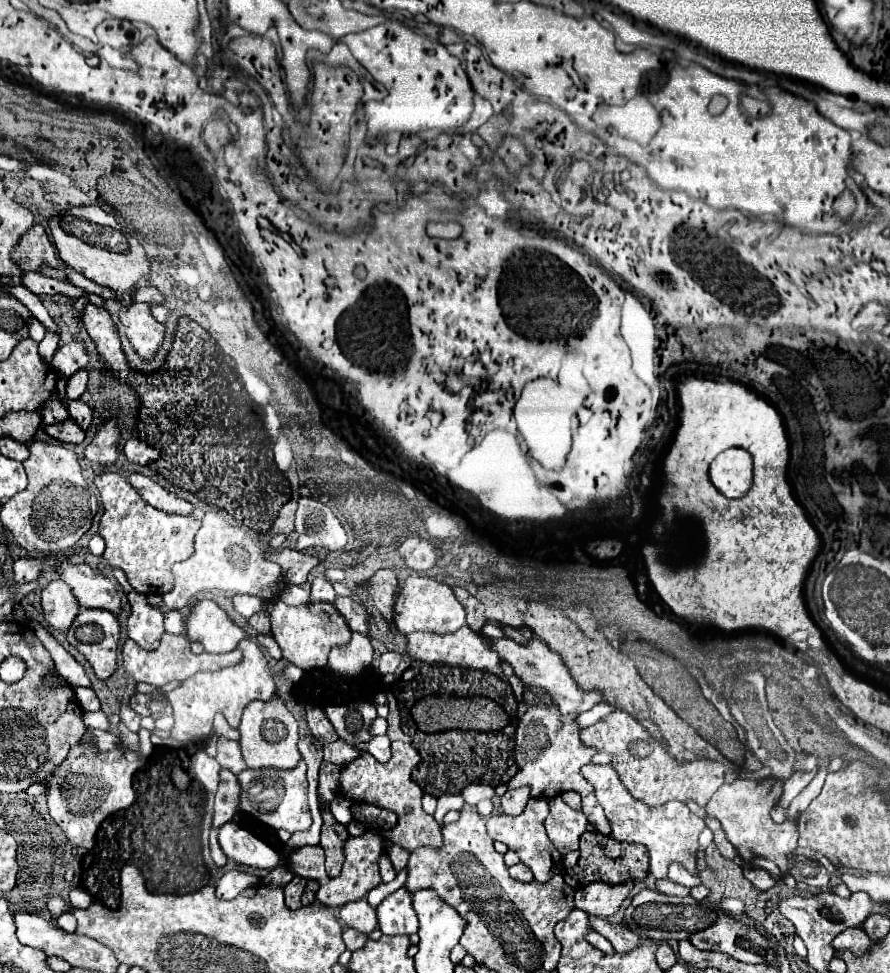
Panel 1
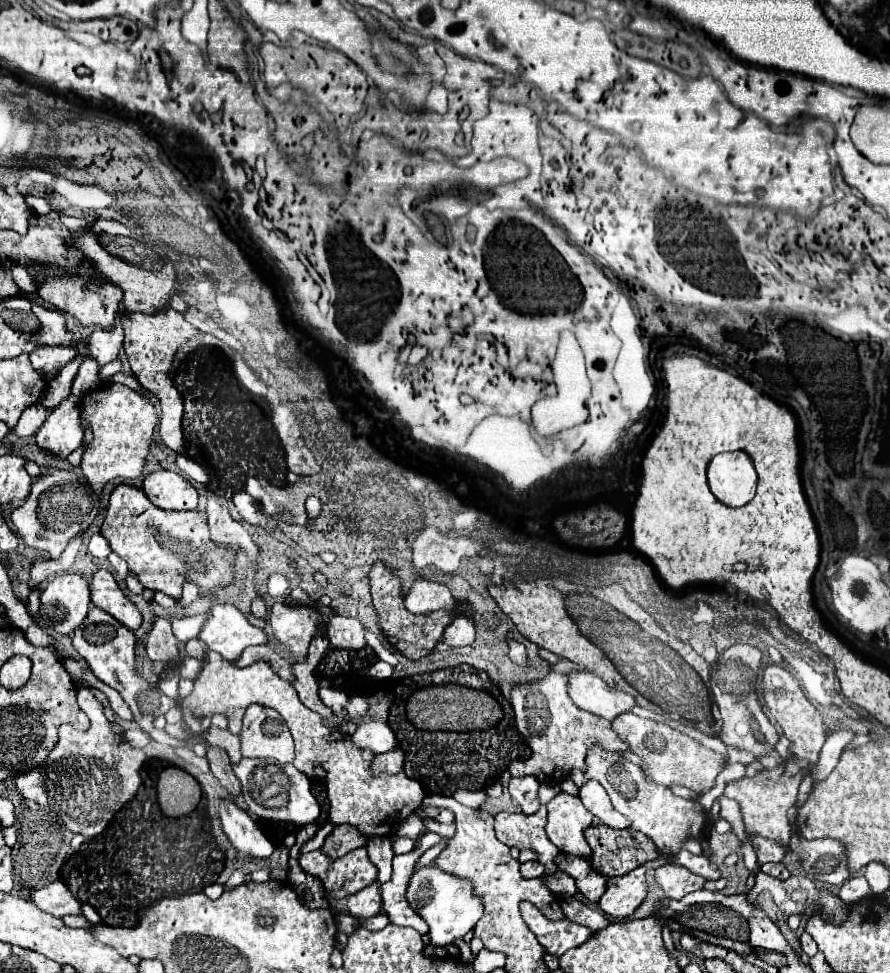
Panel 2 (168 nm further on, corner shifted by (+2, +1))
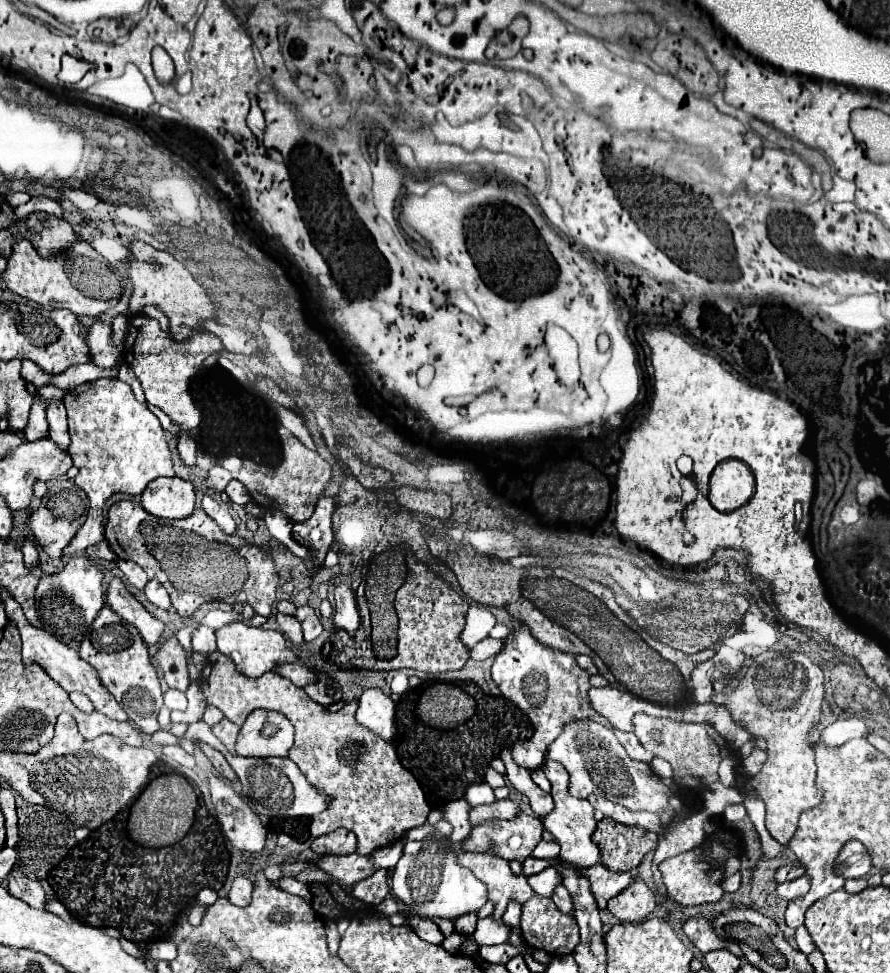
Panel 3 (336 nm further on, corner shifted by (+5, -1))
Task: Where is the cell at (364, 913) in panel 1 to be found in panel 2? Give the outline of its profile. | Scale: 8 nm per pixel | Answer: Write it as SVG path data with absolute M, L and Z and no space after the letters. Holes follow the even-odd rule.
M378 880L348 898L350 914L360 920L376 916L380 912L380 908L382 908L382 896L380 896L380 882Z

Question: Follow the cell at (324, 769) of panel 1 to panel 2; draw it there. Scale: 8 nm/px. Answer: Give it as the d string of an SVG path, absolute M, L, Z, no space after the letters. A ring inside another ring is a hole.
M317 823L308 824L302 827L296 834L296 843L290 848L290 874L288 874L288 882L292 886L292 890L298 894L298 898L302 900L304 906L308 908L326 908L326 910L334 910L334 906L328 902L326 898L326 890L322 886L322 882L310 874L306 874L300 864L300 848L311 839L320 829Z

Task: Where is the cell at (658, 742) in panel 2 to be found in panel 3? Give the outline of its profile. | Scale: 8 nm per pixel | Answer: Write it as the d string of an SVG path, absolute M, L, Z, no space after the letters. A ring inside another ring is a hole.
M647 714L633 716L633 734L639 738L645 750L651 750L655 756L667 760L673 768L673 782L685 788L701 788L707 790L711 784L719 780L717 770L721 760L727 758L727 742L725 738L707 722L703 724L687 724L675 722L667 718L653 718Z

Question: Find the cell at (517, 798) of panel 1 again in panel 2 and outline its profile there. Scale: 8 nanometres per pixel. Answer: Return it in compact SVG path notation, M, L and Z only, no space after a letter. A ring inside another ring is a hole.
M534 776L512 778L508 784L510 796L516 800L516 804L522 808L524 814L534 814L540 808L538 788L540 788L540 782Z

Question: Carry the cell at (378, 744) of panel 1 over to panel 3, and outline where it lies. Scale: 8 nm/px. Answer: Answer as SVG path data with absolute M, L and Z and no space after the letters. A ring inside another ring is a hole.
M369 688L361 694L355 718L359 720L359 724L363 724L367 730L375 732L387 742L391 742L395 734L395 726L391 720L393 716L395 716L395 704L381 690Z

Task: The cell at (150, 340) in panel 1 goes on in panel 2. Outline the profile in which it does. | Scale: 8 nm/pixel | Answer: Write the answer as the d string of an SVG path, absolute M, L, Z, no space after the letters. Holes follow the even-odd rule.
M166 310L166 314L142 314L142 312L134 312L134 314L126 314L124 316L124 350L130 362L130 368L134 372L134 376L142 382L142 386L156 394L162 412L160 412L160 436L162 442L172 448L176 454L186 456L184 450L184 434L182 434L182 414L184 414L184 402L182 396L178 394L178 390L172 384L170 372L172 372L172 364L174 364L174 356L180 350L180 346L198 336L200 330L196 330L180 312L176 310Z

